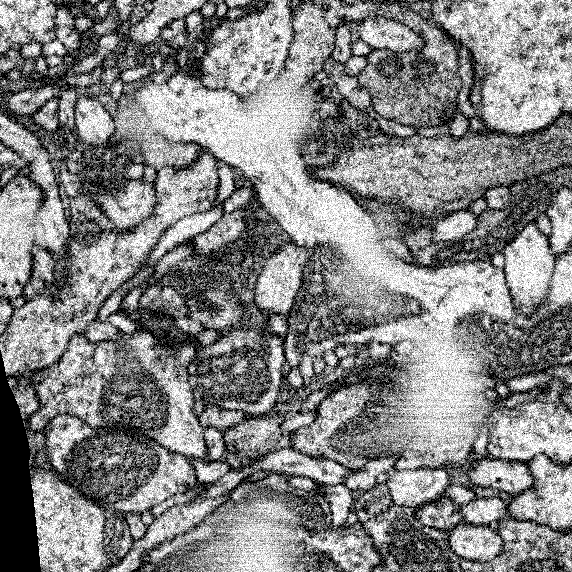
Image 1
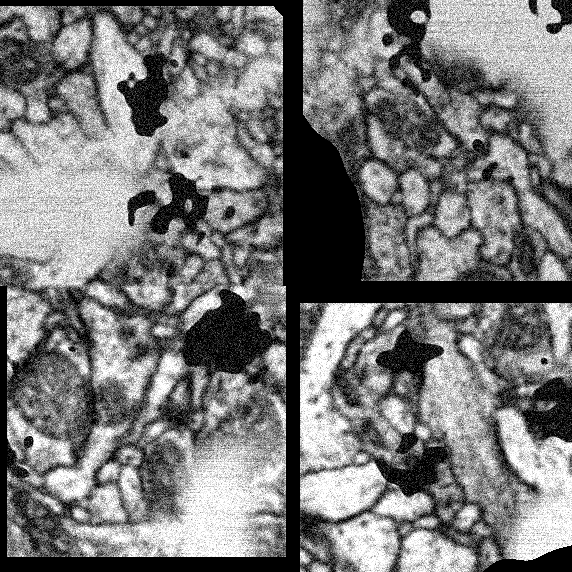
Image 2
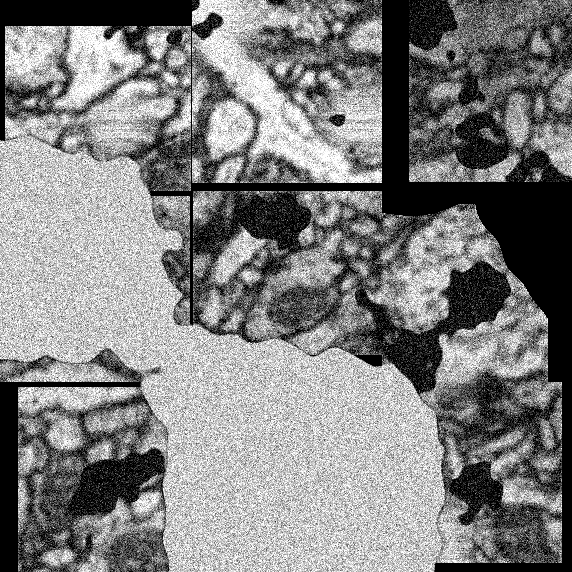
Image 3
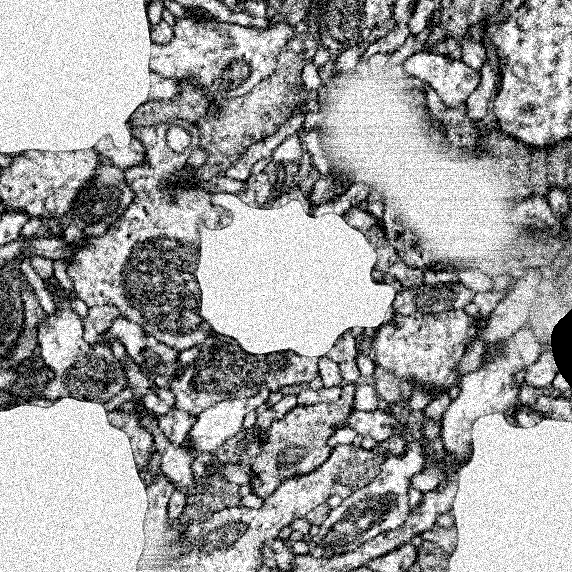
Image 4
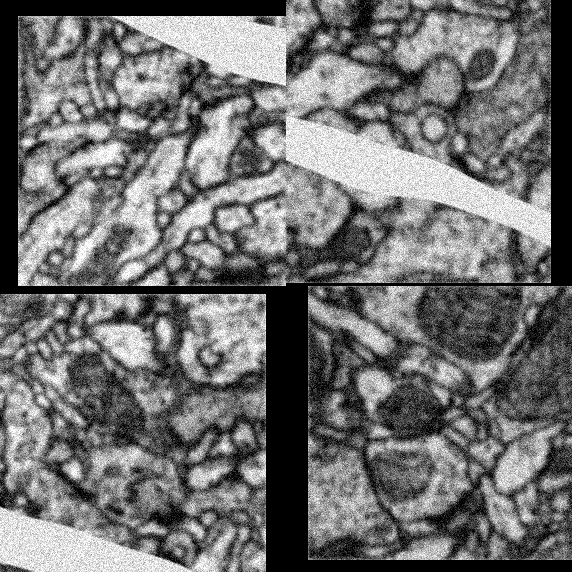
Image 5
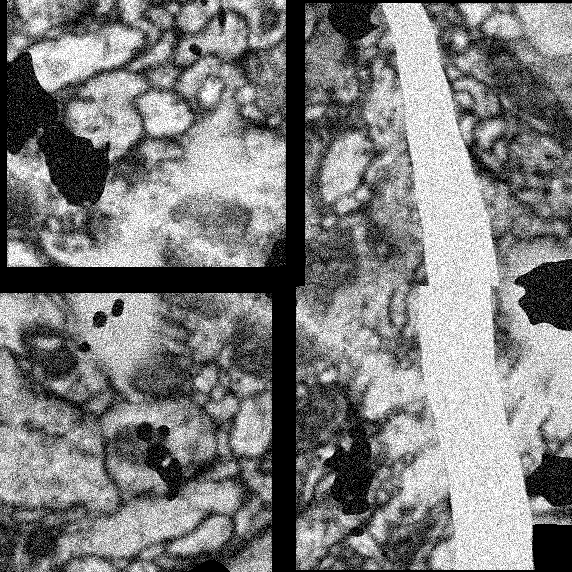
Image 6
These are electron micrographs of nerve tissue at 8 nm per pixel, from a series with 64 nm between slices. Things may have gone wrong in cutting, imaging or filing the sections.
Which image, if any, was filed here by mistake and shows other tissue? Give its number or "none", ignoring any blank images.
none

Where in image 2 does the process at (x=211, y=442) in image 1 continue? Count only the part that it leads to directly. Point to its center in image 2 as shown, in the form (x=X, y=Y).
(x=109, y=473)

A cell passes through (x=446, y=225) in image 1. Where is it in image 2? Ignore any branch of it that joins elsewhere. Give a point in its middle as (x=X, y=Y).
(x=399, y=414)

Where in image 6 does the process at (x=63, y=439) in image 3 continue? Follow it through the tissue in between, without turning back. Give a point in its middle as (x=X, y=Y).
(x=166, y=114)

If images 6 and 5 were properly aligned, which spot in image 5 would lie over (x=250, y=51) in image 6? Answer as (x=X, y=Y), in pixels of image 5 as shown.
(x=466, y=94)

